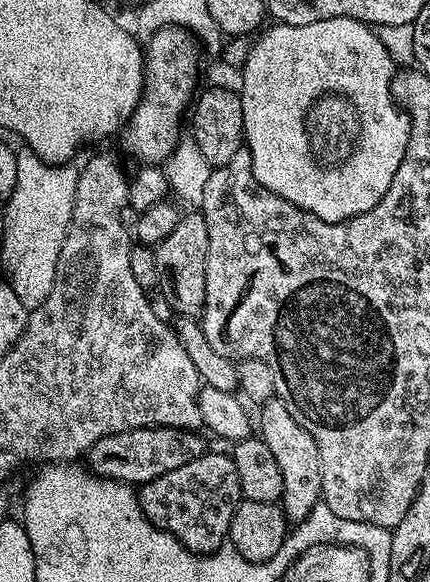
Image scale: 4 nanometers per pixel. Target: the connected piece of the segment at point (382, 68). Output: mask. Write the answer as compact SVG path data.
M330 18L317 20L317 24L275 24L272 27L272 30L264 29L254 39L249 56L241 67L243 90L240 89L238 95L243 109L243 141L245 149L252 154L253 176L264 190L289 200L297 208L308 210L310 214L326 222L344 222L353 216L361 216L361 212L369 212L369 208L373 208L373 204L377 204L381 196L389 192L389 184L393 184L393 176L397 176L397 168L401 168L401 160L409 144L411 121L391 95L391 82L397 73L397 63L381 44L376 31L366 22L359 22L356 18Z

